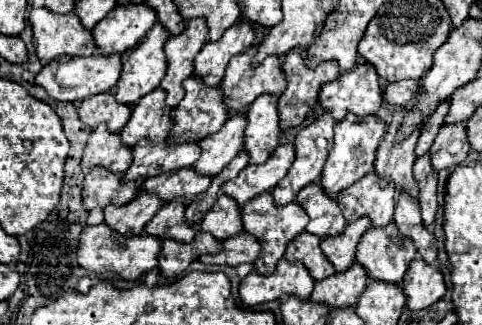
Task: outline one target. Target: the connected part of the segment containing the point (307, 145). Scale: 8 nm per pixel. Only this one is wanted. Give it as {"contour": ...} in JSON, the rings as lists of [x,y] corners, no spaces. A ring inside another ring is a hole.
{"contour":[[[324,112],[318,120],[314,120],[312,124],[308,124],[306,128],[300,130],[300,134],[298,134],[296,140],[294,140],[296,160],[294,160],[294,164],[290,166],[288,174],[286,174],[286,176],[274,186],[274,190],[272,190],[272,196],[274,196],[276,204],[284,206],[284,204],[292,202],[292,200],[296,198],[296,194],[298,194],[306,184],[316,182],[316,180],[320,178],[322,168],[324,168],[326,158],[328,158],[328,152],[330,152],[330,148],[332,148],[332,138],[334,138],[334,118],[332,118],[328,112]]]}

